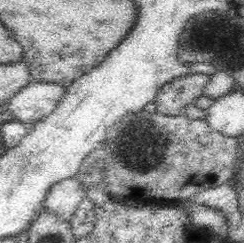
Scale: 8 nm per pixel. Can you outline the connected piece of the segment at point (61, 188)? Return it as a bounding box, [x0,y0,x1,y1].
[43,177,85,226]

